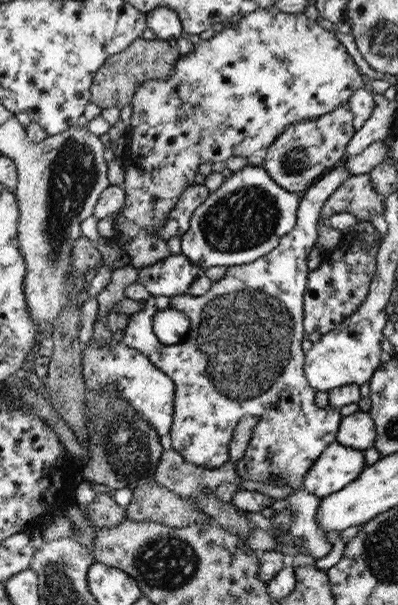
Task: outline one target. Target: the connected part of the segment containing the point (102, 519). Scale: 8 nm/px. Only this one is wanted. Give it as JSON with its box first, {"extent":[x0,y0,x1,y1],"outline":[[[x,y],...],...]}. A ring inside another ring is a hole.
{"extent":[84,492,127,528],"outline":[[[95,492],[95,499],[84,505],[98,528],[118,526],[127,518],[126,508],[115,501],[112,495]]]}

